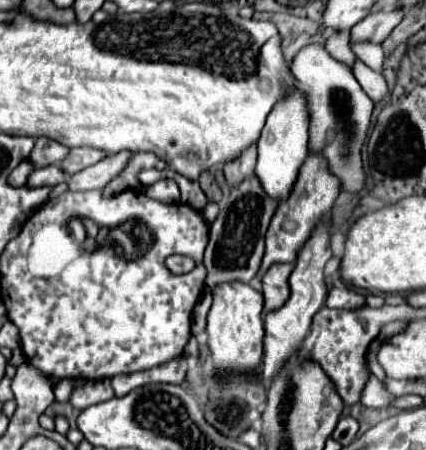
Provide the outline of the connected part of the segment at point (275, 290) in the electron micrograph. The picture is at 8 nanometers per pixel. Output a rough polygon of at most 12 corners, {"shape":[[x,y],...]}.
{"shape":[[275,263],[263,277],[265,311],[289,299],[293,263]]}

